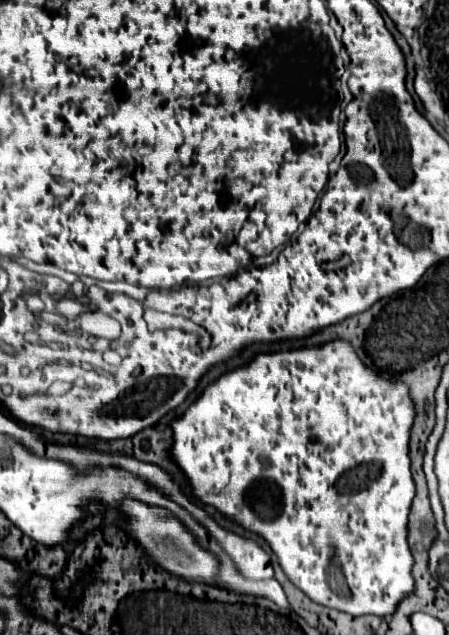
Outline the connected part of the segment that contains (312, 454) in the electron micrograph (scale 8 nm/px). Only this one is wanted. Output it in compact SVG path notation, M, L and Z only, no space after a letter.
M333 341L323 347L279 351L271 355L257 355L249 365L235 369L213 385L209 385L203 395L187 409L187 413L171 423L173 427L173 449L171 455L175 463L185 471L193 495L205 503L213 505L217 511L225 513L229 519L237 521L243 529L259 533L269 541L271 549L279 557L279 563L289 577L289 581L299 587L311 601L345 611L351 615L389 615L395 611L397 603L413 591L411 565L413 557L407 545L407 515L411 499L415 497L415 483L411 477L409 463L409 429L413 425L415 409L409 391L403 383L391 383L381 379L377 373L369 371L353 347L345 341Z

